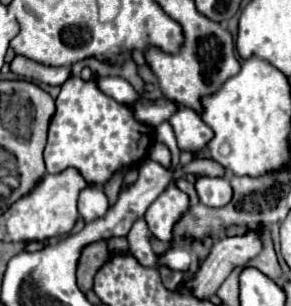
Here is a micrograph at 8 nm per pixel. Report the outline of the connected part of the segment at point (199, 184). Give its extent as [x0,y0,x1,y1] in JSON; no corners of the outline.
[195,176,233,208]

